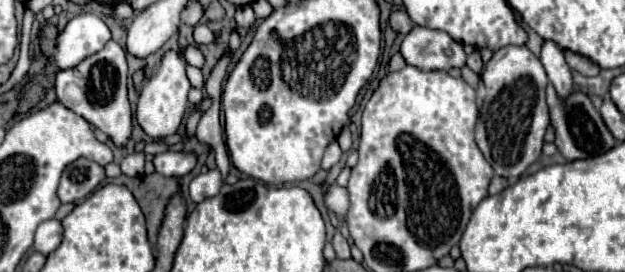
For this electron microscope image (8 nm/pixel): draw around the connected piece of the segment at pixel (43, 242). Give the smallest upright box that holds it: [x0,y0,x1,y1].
[34,219,62,255]

